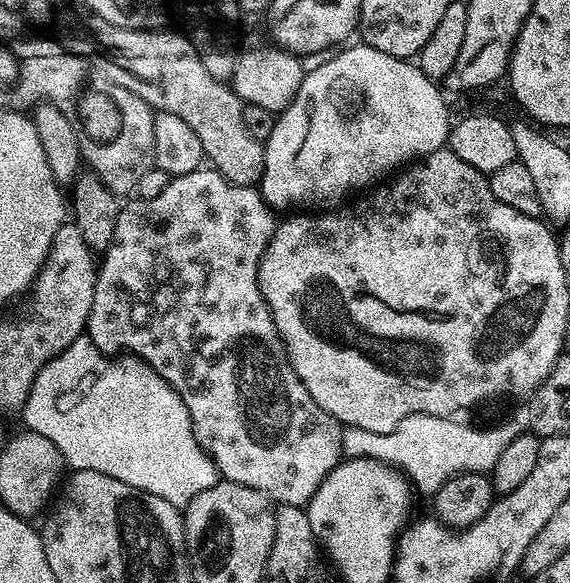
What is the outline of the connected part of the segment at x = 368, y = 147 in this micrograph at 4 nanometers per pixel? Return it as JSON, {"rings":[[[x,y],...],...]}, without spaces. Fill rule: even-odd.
{"rings":[[[362,44],[350,46],[348,45],[346,48],[332,53],[331,58],[325,60],[325,64],[321,64],[321,68],[313,68],[312,70],[306,71],[303,75],[303,83],[297,92],[297,96],[283,109],[283,113],[276,117],[273,132],[268,136],[263,147],[263,151],[265,152],[265,168],[263,169],[263,178],[259,181],[257,187],[259,193],[263,195],[263,199],[272,208],[278,208],[278,206],[295,206],[291,208],[323,208],[326,207],[323,206],[326,202],[335,202],[331,204],[342,203],[344,201],[342,198],[350,190],[360,189],[359,191],[362,191],[364,188],[386,179],[388,176],[394,175],[400,168],[406,167],[408,164],[420,158],[424,158],[427,154],[442,150],[448,145],[449,121],[447,122],[447,102],[443,99],[442,92],[435,87],[438,85],[432,79],[426,78],[419,71],[418,65],[406,57],[390,54],[389,52],[377,52],[377,48],[364,46]]]}

